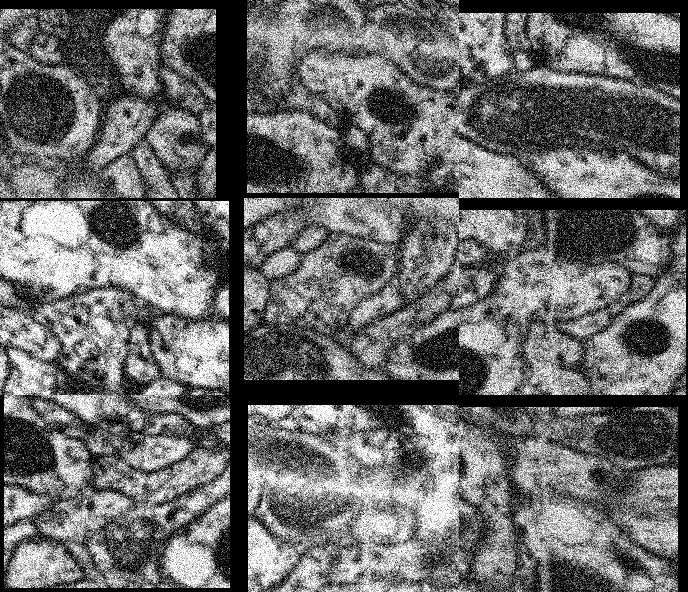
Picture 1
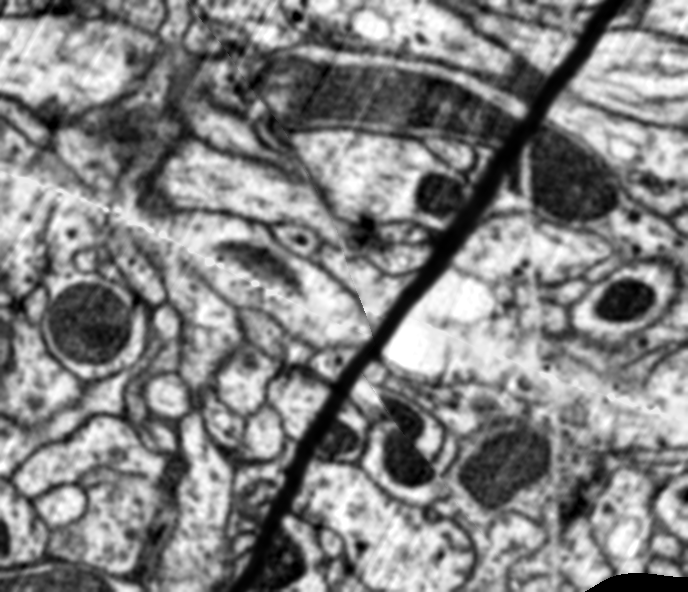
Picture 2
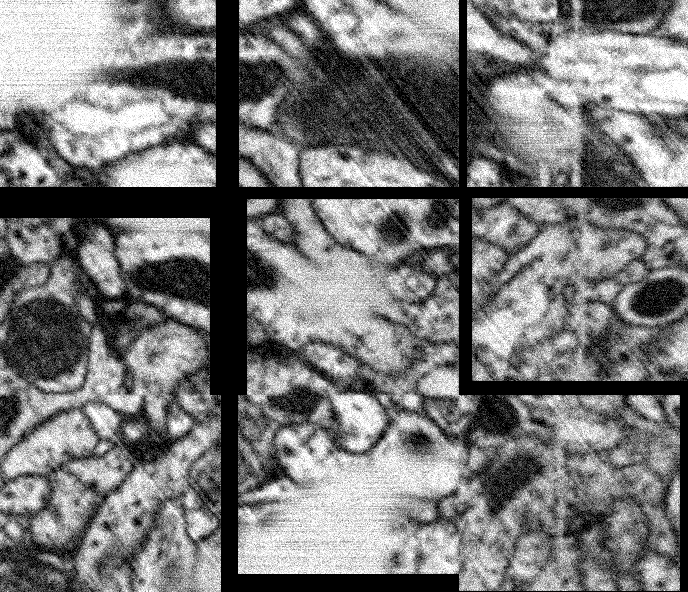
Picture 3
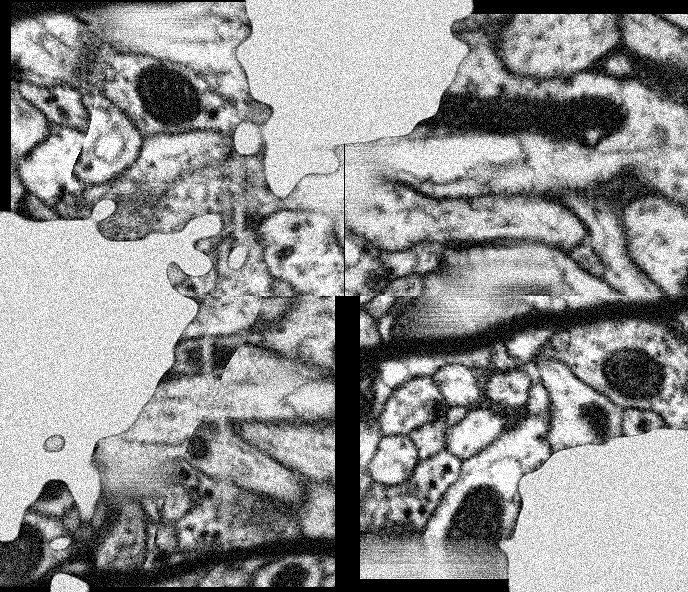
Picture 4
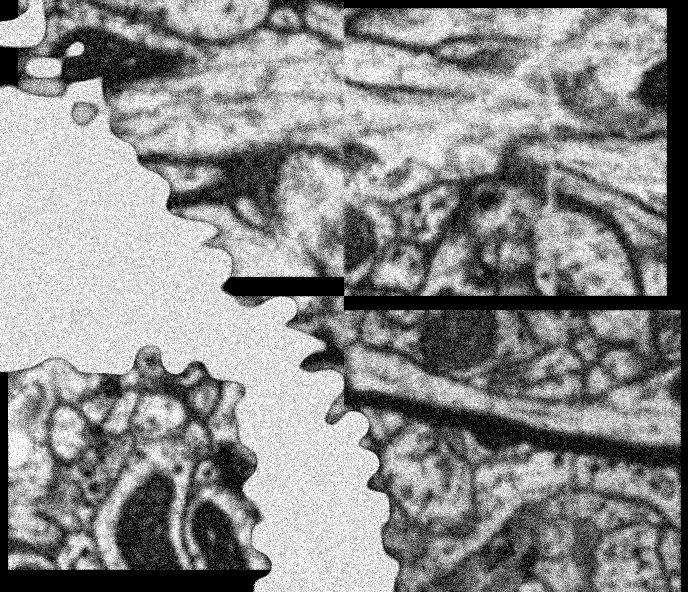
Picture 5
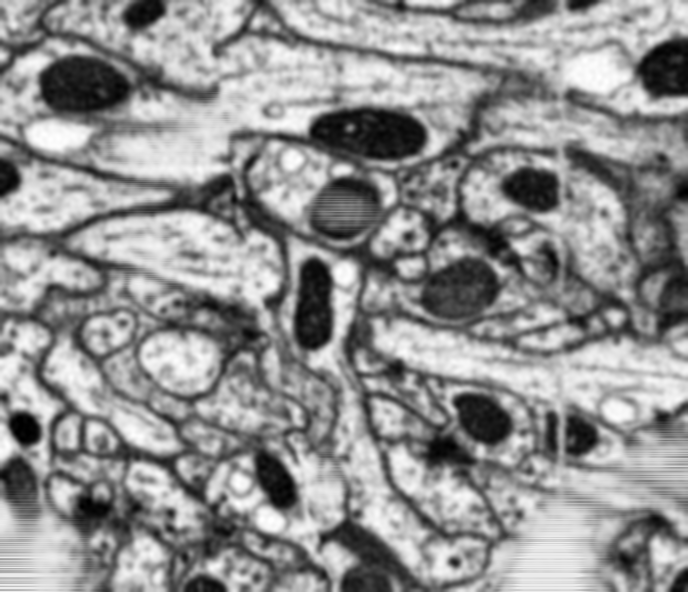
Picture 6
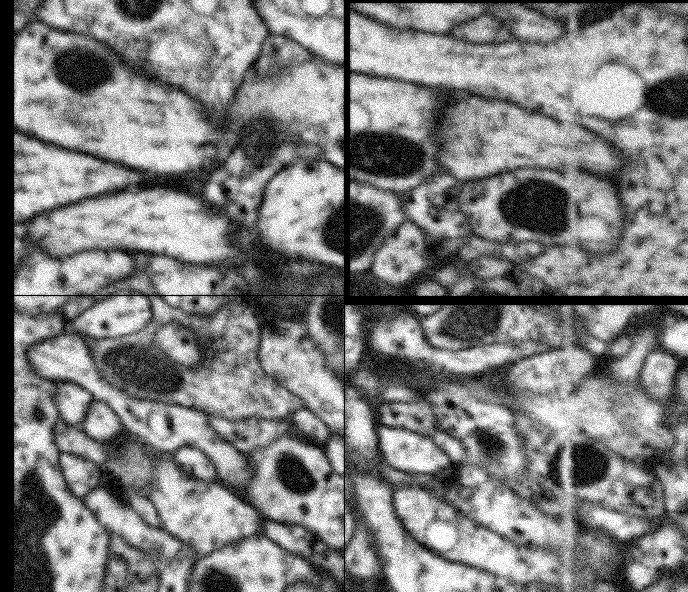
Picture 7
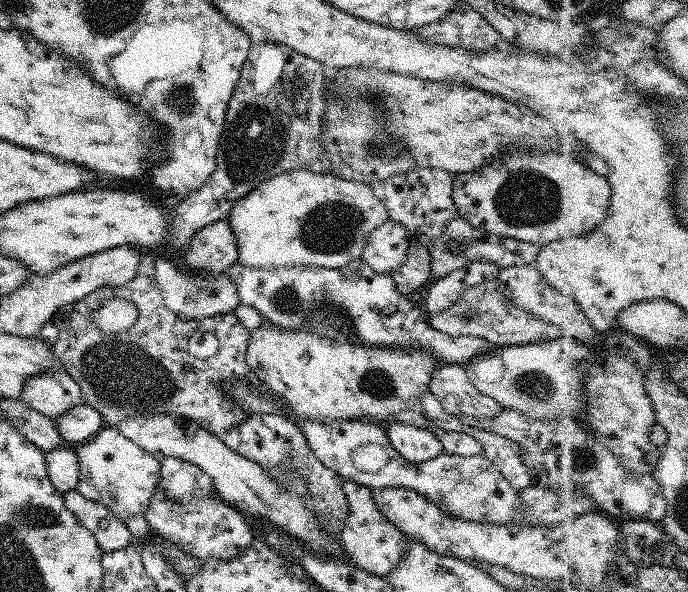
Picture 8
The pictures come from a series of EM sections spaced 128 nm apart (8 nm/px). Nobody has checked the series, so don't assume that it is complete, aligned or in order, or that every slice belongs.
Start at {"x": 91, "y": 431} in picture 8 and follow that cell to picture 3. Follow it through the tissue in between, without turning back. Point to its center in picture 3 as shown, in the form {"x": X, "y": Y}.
{"x": 104, "y": 422}

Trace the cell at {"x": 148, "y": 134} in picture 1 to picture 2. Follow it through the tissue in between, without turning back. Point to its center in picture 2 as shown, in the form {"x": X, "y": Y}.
{"x": 240, "y": 383}

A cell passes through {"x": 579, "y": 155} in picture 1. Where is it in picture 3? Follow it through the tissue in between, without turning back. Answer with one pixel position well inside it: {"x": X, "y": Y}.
{"x": 386, "y": 213}

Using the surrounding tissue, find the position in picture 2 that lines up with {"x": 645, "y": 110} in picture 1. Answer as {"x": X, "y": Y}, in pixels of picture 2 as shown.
{"x": 436, "y": 90}

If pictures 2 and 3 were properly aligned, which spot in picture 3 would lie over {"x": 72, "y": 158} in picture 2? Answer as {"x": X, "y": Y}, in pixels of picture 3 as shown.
{"x": 48, "y": 144}

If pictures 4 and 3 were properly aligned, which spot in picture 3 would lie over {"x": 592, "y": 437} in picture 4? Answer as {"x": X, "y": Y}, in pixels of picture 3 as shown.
{"x": 251, "y": 450}

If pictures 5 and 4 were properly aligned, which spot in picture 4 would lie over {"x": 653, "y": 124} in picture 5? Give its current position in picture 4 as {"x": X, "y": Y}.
{"x": 326, "y": 404}

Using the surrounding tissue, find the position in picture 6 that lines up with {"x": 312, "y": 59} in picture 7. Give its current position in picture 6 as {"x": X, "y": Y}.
{"x": 294, "y": 43}

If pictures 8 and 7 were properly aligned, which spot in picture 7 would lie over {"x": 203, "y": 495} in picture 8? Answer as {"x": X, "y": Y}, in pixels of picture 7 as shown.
{"x": 217, "y": 494}

